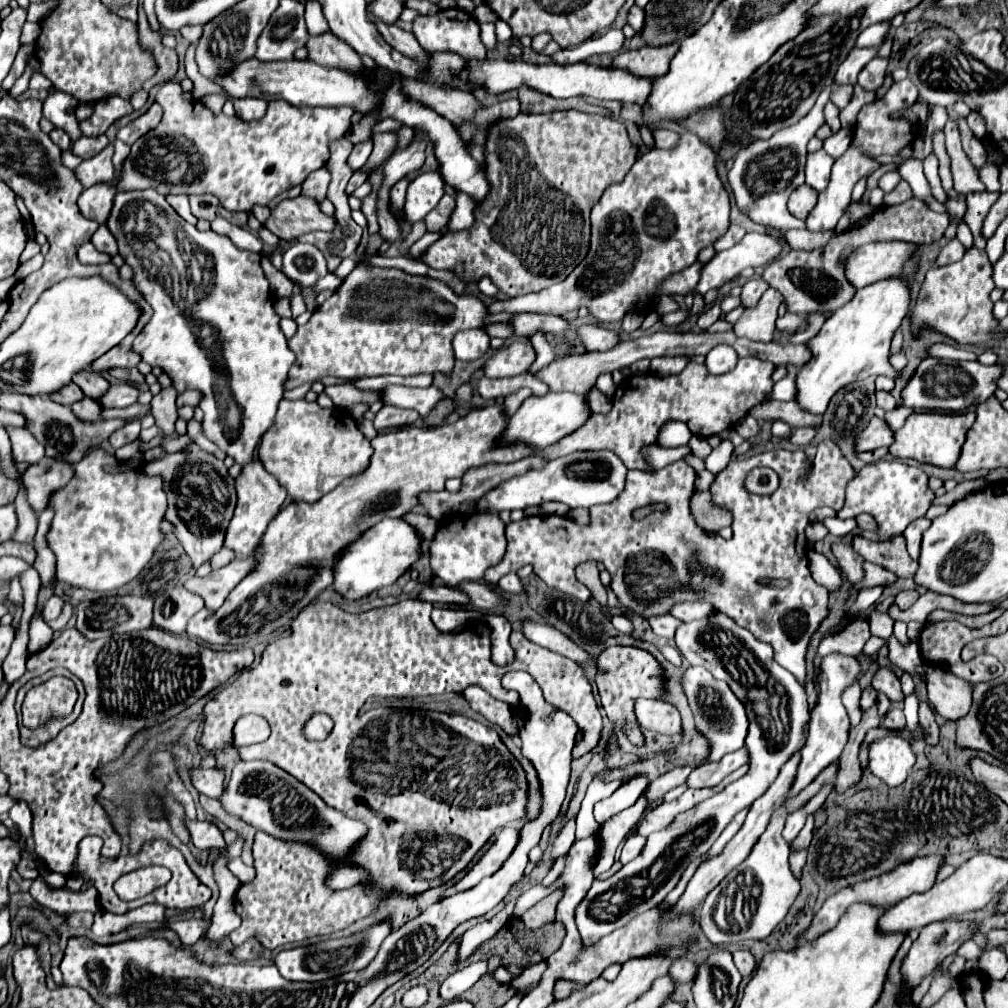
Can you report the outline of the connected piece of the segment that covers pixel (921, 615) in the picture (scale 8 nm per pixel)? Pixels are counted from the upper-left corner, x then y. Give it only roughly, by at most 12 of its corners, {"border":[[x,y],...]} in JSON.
{"border":[[931,591],[902,611],[893,603],[893,619],[921,621],[935,609],[949,609],[964,615],[987,614],[993,604],[966,604],[949,595]]}

